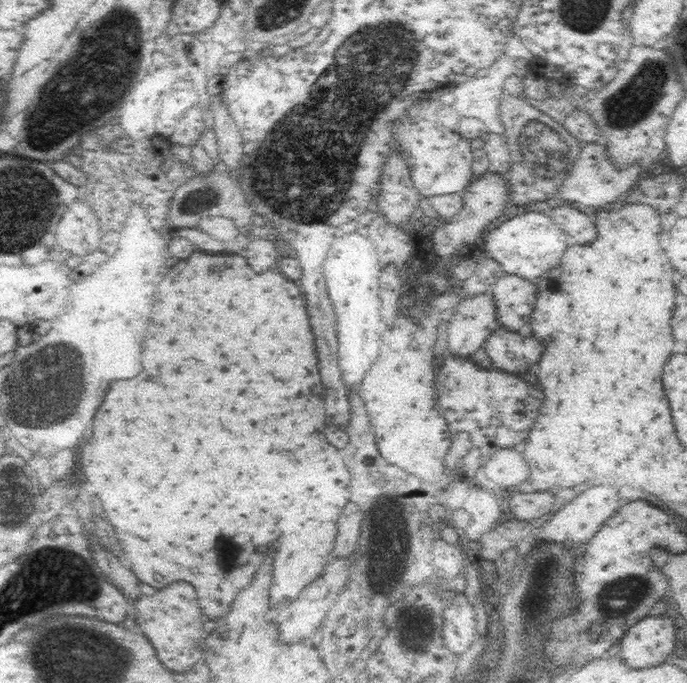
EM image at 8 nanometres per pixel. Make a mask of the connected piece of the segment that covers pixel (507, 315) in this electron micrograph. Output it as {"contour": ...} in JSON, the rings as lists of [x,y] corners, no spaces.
{"contour":[[[505,274],[496,280],[489,291],[496,301],[500,316],[498,322],[502,322],[504,328],[520,332],[524,326],[528,326],[530,314],[534,310],[532,304],[536,304],[538,294],[536,281],[528,282],[520,276]]]}

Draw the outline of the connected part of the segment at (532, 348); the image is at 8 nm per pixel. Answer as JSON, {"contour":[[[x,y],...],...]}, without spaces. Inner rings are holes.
{"contour":[[[498,328],[484,346],[490,360],[506,372],[520,372],[524,366],[538,362],[544,348],[544,342],[536,336],[522,336],[504,328]]]}

